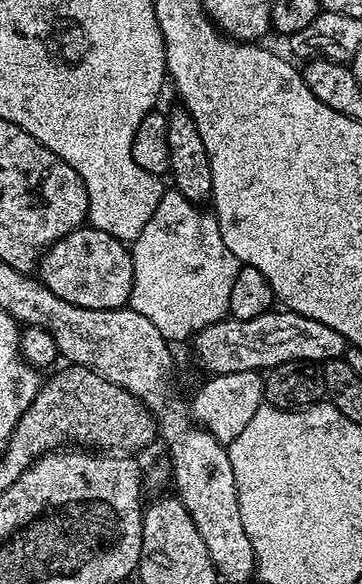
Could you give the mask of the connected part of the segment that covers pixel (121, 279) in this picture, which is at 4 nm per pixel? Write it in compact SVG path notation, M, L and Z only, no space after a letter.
M84 224L79 229L69 232L64 238L58 238L52 246L43 251L37 263L37 277L54 294L61 296L61 300L69 300L69 304L77 304L81 308L122 310L131 301L133 260L130 249L124 243L105 232L96 230L90 224Z

